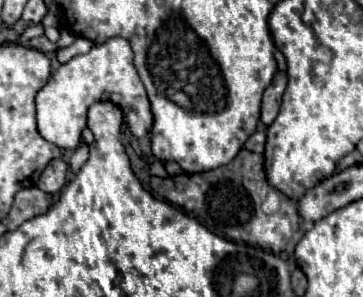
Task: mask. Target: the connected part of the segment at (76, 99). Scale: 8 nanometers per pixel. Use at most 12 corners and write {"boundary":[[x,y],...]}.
{"boundary":[[125,38],[73,56],[35,96],[39,134],[75,150],[99,100],[153,124]]}

